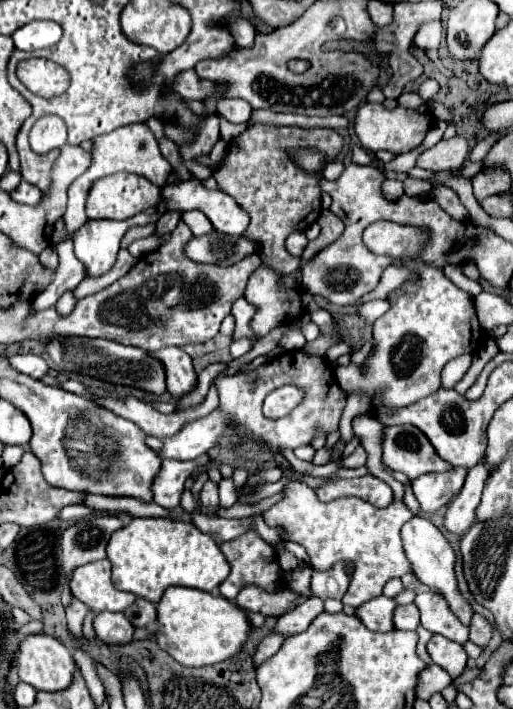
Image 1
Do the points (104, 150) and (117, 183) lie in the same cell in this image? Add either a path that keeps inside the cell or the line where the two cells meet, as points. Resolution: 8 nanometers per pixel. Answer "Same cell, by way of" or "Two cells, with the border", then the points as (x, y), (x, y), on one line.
Two cells, with the border (87, 220), (84, 207), (88, 191), (91, 189), (92, 183), (99, 178), (120, 172), (128, 172), (143, 176), (154, 183), (154, 185), (161, 187)

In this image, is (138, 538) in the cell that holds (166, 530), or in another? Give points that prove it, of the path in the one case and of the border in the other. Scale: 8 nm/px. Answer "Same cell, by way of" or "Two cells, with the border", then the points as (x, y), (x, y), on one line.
Same cell, by way of (152, 537)

